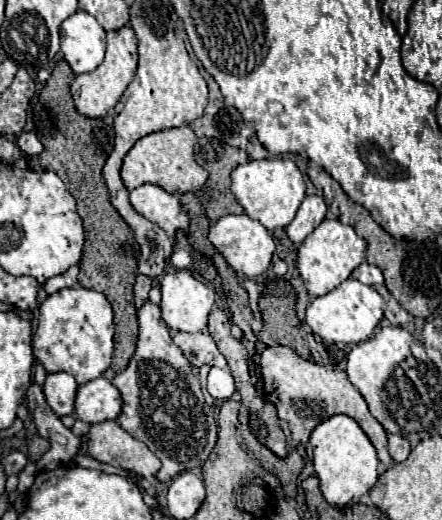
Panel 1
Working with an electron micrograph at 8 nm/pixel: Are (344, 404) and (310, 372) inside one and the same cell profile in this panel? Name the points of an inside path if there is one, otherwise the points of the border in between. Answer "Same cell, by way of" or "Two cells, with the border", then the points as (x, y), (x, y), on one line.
Same cell, by way of (323, 387)

